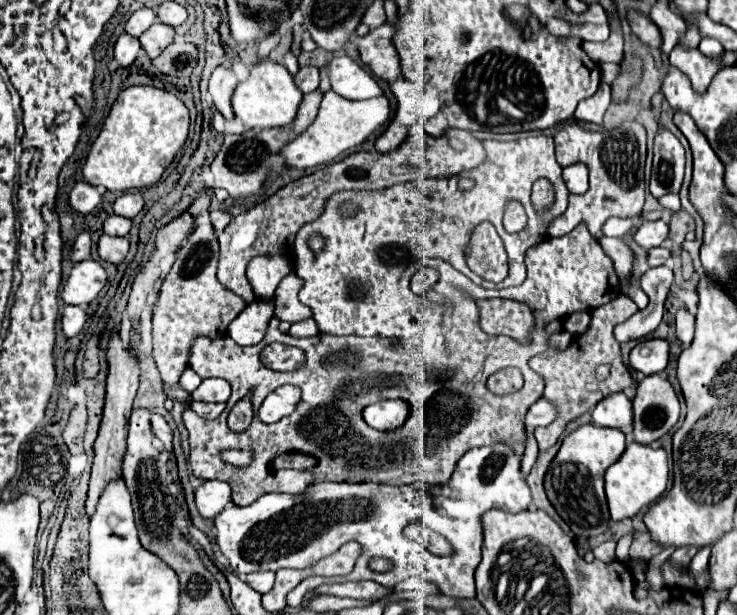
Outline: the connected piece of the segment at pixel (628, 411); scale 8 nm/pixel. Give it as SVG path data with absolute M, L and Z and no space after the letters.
M615 394L603 398L593 410L593 424L603 428L631 428L633 426L633 408L631 400L625 394Z

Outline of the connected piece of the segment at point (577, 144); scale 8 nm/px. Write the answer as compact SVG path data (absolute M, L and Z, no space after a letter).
M637 120L623 122L617 128L603 130L585 130L575 122L565 122L553 136L555 156L558 163L568 163L575 150L575 162L583 162L589 168L589 190L581 196L571 194L567 212L549 226L549 236L563 236L573 230L573 226L585 222L593 237L602 238L601 226L609 216L619 218L637 218L643 212L645 204L645 184L643 184L643 166L645 166L645 130Z

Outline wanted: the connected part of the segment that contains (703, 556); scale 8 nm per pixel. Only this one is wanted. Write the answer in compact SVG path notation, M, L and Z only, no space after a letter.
M701 548L701 550L693 556L693 560L691 560L691 564L689 564L691 572L693 572L693 574L705 572L705 568L707 568L707 564L709 564L709 556L711 556L711 548Z

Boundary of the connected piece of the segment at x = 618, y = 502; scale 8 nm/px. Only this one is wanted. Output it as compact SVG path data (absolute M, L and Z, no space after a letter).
M631 442L623 456L605 472L605 494L609 502L609 514L613 522L635 516L641 508L653 504L667 488L669 462L665 448L651 448L639 442Z

